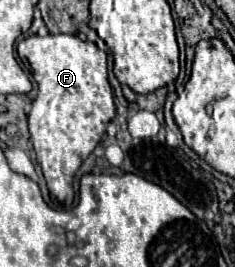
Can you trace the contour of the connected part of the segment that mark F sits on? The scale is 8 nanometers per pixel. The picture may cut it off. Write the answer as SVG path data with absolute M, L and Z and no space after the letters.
M64 33L46 37L32 35L20 41L16 49L18 57L30 63L32 77L38 83L38 95L28 115L37 164L44 171L50 195L64 207L70 207L74 201L74 173L100 143L106 125L116 113L112 87L108 83L108 53L90 41Z

